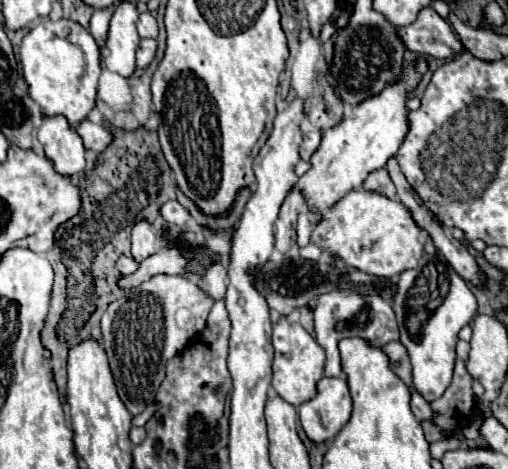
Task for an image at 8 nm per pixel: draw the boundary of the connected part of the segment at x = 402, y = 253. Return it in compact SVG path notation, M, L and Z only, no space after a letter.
M359 188L351 190L325 212L325 222L313 230L311 240L325 252L337 254L347 266L365 274L391 278L417 266L423 254L423 242L419 240L421 232L423 230L415 224L407 206L383 194Z

